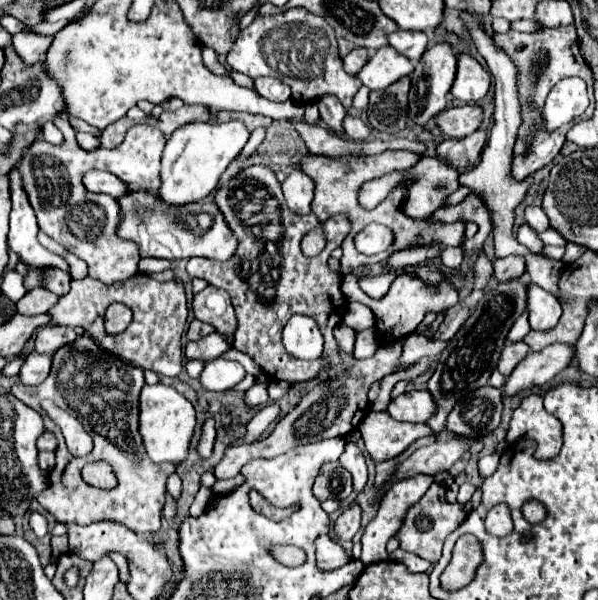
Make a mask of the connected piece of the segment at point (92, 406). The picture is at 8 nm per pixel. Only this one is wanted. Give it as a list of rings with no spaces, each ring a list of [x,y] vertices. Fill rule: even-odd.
[[[79,337],[79,339],[75,339],[75,343],[71,343],[71,347],[61,347],[61,349],[53,355],[51,373],[49,373],[49,377],[47,377],[41,385],[37,385],[37,387],[23,387],[19,399],[21,399],[25,405],[33,407],[35,411],[41,411],[41,415],[43,415],[43,409],[41,409],[39,403],[41,403],[43,399],[51,399],[55,405],[59,405],[61,409],[65,409],[67,413],[71,413],[73,417],[77,417],[77,419],[81,421],[81,425],[85,427],[85,431],[93,437],[93,455],[89,455],[85,461],[73,461],[71,453],[67,451],[65,439],[59,439],[59,447],[57,447],[57,451],[55,451],[55,453],[57,453],[57,465],[55,465],[53,471],[49,473],[49,487],[37,497],[37,501],[39,501],[57,521],[63,521],[63,523],[69,521],[69,523],[79,523],[79,525],[87,525],[87,523],[93,523],[93,521],[119,521],[119,523],[123,523],[125,527],[129,527],[131,531],[135,531],[135,533],[155,533],[155,531],[159,531],[159,527],[161,527],[161,511],[163,511],[163,505],[165,505],[165,483],[167,483],[167,477],[169,477],[171,473],[175,473],[175,465],[173,465],[173,463],[153,463],[153,461],[147,457],[147,453],[145,453],[145,447],[143,447],[143,441],[141,441],[141,435],[139,435],[139,393],[141,393],[143,385],[145,385],[143,369],[139,369],[139,367],[135,367],[135,365],[131,365],[131,363],[125,363],[125,361],[121,361],[119,357],[115,357],[115,367],[113,367],[113,355],[111,355],[111,353],[99,349],[99,345],[97,345],[91,337]],[[95,459],[103,459],[103,461],[107,461],[107,463],[113,465],[115,475],[117,475],[117,479],[119,479],[119,485],[117,485],[115,489],[111,489],[111,491],[95,489],[95,487],[89,487],[89,485],[81,479],[81,467],[83,467],[85,463],[89,463],[89,461],[95,461]]]

